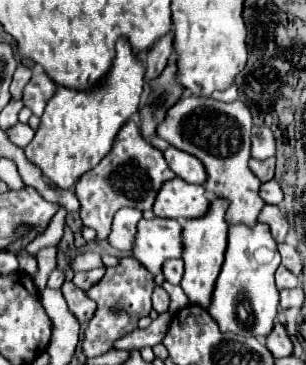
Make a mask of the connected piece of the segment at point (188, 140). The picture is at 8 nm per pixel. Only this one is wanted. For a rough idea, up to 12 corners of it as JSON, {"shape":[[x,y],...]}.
{"shape":[[181,96],[157,134],[197,156],[227,224],[265,202],[241,100]]}

